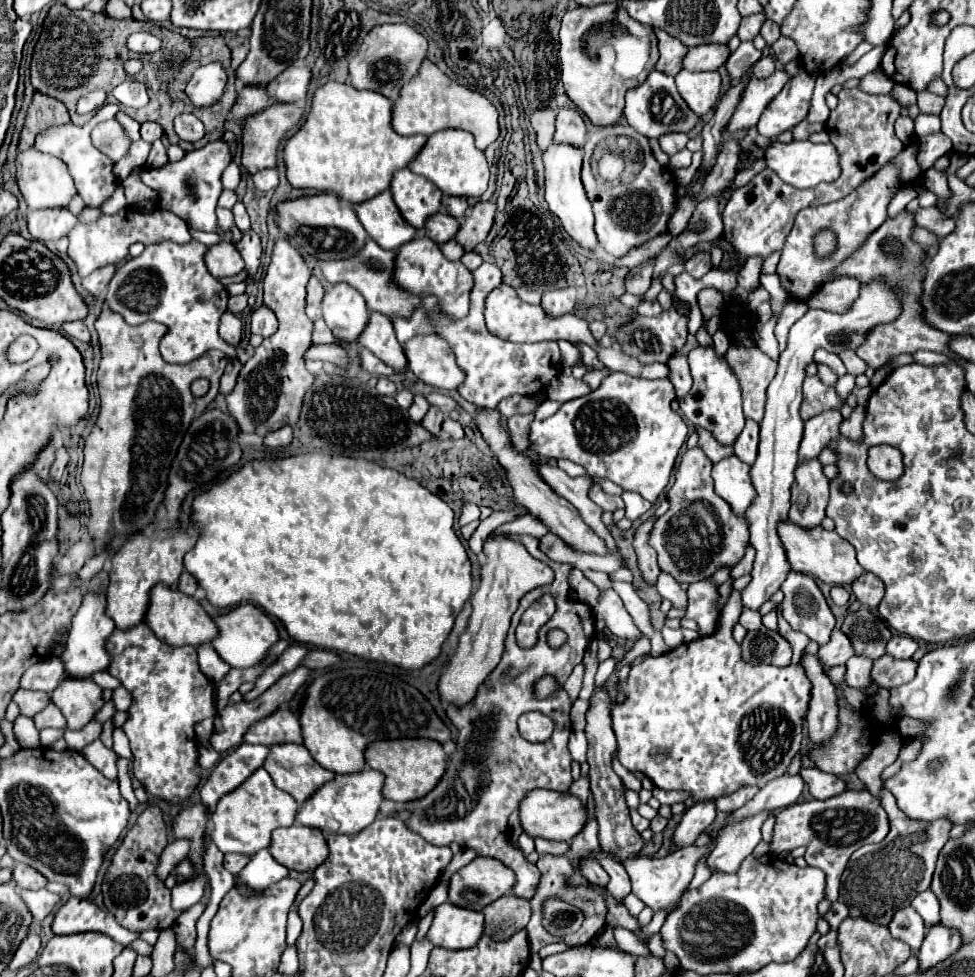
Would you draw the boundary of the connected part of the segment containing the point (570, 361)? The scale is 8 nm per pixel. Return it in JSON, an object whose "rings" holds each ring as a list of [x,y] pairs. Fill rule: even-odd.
{"rings":[[[557,341],[559,347],[561,347],[561,361],[565,367],[573,367],[581,361],[581,353],[577,351],[577,347],[569,341]]]}

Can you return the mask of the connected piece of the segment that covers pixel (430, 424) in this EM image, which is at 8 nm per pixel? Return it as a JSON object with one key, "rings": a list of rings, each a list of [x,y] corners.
{"rings":[[[429,407],[429,411],[427,411],[427,415],[425,415],[425,419],[423,419],[423,427],[431,433],[431,435],[435,435],[435,437],[439,437],[439,431],[441,431],[441,423],[443,423],[443,413],[441,411],[437,411],[435,407]]]}

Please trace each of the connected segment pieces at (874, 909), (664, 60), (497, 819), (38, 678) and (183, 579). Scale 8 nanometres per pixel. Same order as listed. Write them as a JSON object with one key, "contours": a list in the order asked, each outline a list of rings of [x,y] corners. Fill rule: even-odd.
{"contours":[[[[885,789],[881,793],[881,805],[889,815],[891,831],[881,843],[863,845],[851,855],[849,869],[841,883],[839,901],[843,901],[851,909],[849,915],[865,915],[875,923],[887,925],[899,907],[909,905],[913,895],[929,889],[937,855],[941,847],[949,841],[949,831],[953,823],[945,817],[929,823],[909,819],[897,807],[893,795],[889,795],[889,791]]],[[[655,29],[655,33],[657,33],[657,39],[659,39],[659,53],[661,53],[655,69],[675,77],[683,69],[683,57],[687,55],[689,49],[679,39],[667,35],[661,29]]],[[[509,535],[513,541],[523,543],[525,549],[539,561],[547,563],[555,579],[549,585],[541,585],[533,591],[529,591],[521,601],[519,609],[513,615],[511,629],[505,639],[505,651],[495,667],[493,673],[487,675],[487,679],[477,689],[475,697],[457,707],[447,705],[447,717],[451,723],[459,729],[457,735],[457,753],[449,761],[449,769],[443,775],[441,783],[423,797],[415,807],[409,809],[407,825],[409,829],[417,831],[423,839],[427,839],[433,845],[451,845],[457,841],[461,847],[469,847],[479,851],[479,855],[501,859],[507,867],[511,867],[517,875],[517,887],[513,887],[513,893],[531,899],[537,891],[541,871],[529,863],[519,849],[515,849],[507,839],[507,819],[509,815],[519,807],[519,803],[525,799],[525,795],[533,789],[551,789],[551,791],[567,791],[571,785],[571,755],[567,749],[567,739],[571,733],[571,699],[565,691],[557,691],[549,699],[535,699],[533,697],[533,681],[543,675],[557,677],[559,683],[565,683],[571,675],[573,667],[583,661],[585,647],[589,645],[593,633],[595,633],[595,619],[591,619],[591,609],[583,605],[573,605],[567,591],[567,575],[571,571],[571,565],[555,563],[545,553],[539,551],[539,541],[531,535]],[[545,591],[557,595],[557,611],[555,615],[539,629],[537,643],[531,649],[521,649],[515,643],[515,627],[519,625],[519,619],[523,611],[533,603],[533,599],[539,599]],[[559,627],[567,633],[567,643],[559,649],[551,649],[547,645],[547,631]],[[527,711],[541,711],[545,715],[551,715],[555,721],[553,737],[545,743],[529,743],[525,741],[517,731],[517,719]]],[[[55,657],[29,667],[29,671],[25,671],[25,675],[21,677],[21,687],[45,693],[51,693],[59,683],[61,683],[61,661]]],[[[183,571],[181,577],[179,577],[179,583],[177,583],[177,589],[191,597],[195,593],[195,589],[197,589],[197,581],[193,581],[193,577],[187,571]]]]}

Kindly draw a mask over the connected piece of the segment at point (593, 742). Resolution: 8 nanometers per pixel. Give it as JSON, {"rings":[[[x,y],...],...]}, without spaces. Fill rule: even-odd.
{"rings":[[[599,687],[593,697],[589,699],[589,709],[587,709],[587,725],[585,725],[585,735],[589,741],[587,749],[587,763],[591,765],[589,777],[591,777],[591,791],[595,797],[595,809],[597,809],[597,823],[599,823],[599,841],[603,851],[613,851],[617,859],[625,859],[625,855],[637,855],[643,849],[643,839],[631,825],[629,817],[629,807],[625,803],[625,787],[617,773],[611,767],[611,755],[617,747],[615,743],[615,733],[611,729],[611,707],[613,699],[605,687]]]}

